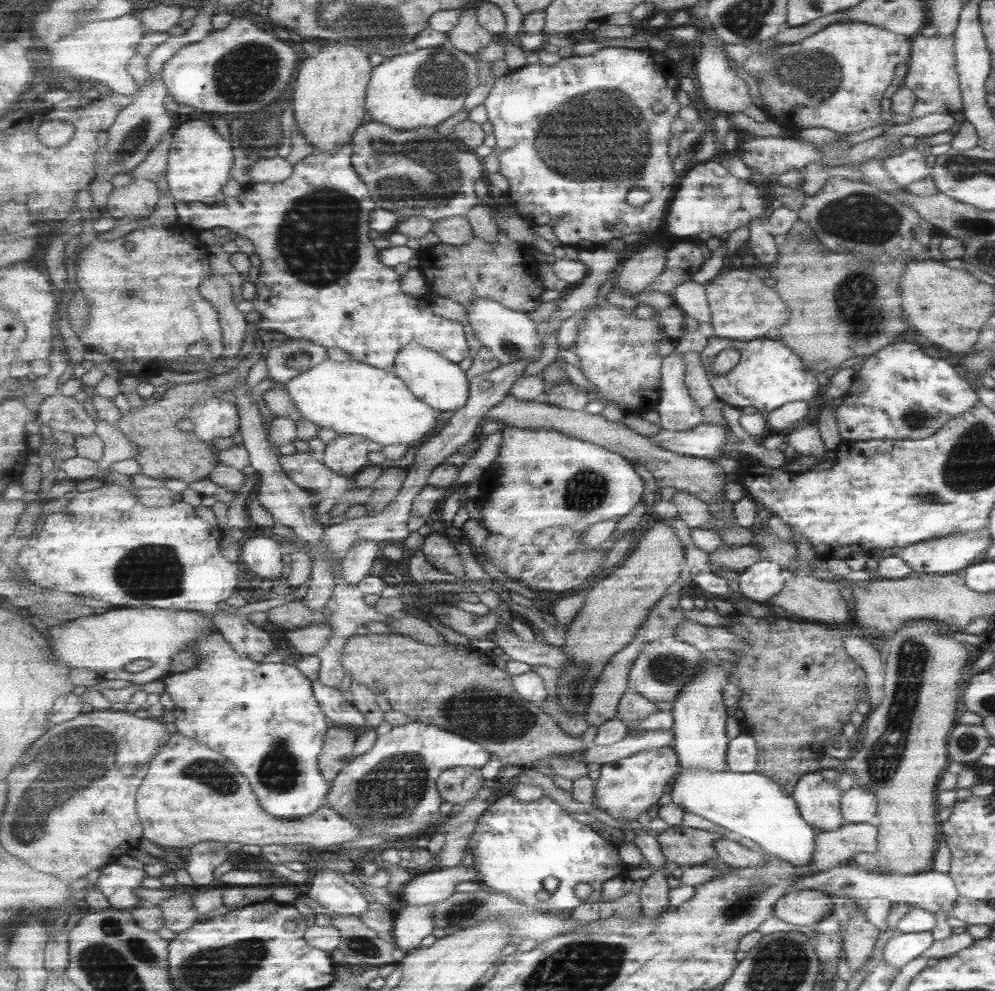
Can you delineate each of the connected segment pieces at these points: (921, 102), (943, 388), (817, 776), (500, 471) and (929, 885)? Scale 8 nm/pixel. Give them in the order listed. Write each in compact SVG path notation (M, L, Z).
M915 34L910 40L910 58L907 60L907 73L901 80L901 85L907 87L915 95L916 101L911 118L915 119L932 113L957 113L962 108L958 76L954 69L953 38L937 37L925 38Z
M895 342L888 344L882 348L877 354L866 358L860 370L856 371L855 382L850 388L848 394L843 398L843 403L837 407L837 420L840 433L846 441L868 441L868 440L917 440L933 435L938 428L941 428L945 423L949 422L962 412L969 411L971 406L977 400L975 390L957 375L955 367L941 357L935 359L923 352L923 346L919 346L914 342Z
M811 773L802 776L797 783L792 797L797 801L801 816L811 825L820 831L837 830L848 820L842 813L842 798L844 791L839 790L835 782L826 782L820 773Z
M505 427L498 456L486 475L479 481L482 497L480 505L483 528L489 534L511 538L519 546L533 542L535 534L547 528L569 528L587 532L601 522L618 522L629 514L645 492L643 478L635 472L633 462L619 453L556 430Z
M855 864L839 865L822 873L815 873L799 879L790 886L791 891L819 890L841 899L868 901L871 899L887 899L889 904L908 904L935 914L948 913L955 897L958 895L952 878L947 874L927 870L923 873L898 875L895 873L873 872Z

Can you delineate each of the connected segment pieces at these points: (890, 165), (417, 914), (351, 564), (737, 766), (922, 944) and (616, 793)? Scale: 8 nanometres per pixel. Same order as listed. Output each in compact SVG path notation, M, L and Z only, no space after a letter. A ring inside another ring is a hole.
M907 149L900 154L887 157L883 160L884 169L890 179L901 188L910 182L930 178L930 167L925 165L925 157L921 155L921 149Z
M404 906L394 913L393 944L397 949L409 954L421 946L433 929L435 923L432 917L434 906Z
M357 541L342 560L342 577L348 584L359 584L371 574L375 558L381 555L383 545L374 541Z
M747 732L731 740L727 751L727 768L729 771L748 773L757 771L759 747Z
M930 932L895 933L887 940L882 961L899 971L909 961L919 957L932 942Z
M673 746L637 752L633 756L601 766L596 775L594 802L623 825L638 820L642 814L656 808L661 796L667 792L669 780L676 780L681 770L678 752Z

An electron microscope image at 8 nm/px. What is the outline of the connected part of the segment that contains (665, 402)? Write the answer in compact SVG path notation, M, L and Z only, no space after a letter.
M673 353L664 358L661 380L662 398L656 412L662 428L681 432L703 423L701 407L693 400L686 385L684 353Z

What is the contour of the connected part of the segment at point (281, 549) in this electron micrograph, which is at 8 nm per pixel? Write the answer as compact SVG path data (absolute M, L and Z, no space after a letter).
M261 536L251 538L242 544L241 560L257 578L281 577L285 563L285 547L278 538Z

